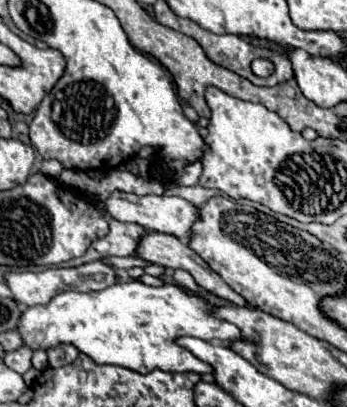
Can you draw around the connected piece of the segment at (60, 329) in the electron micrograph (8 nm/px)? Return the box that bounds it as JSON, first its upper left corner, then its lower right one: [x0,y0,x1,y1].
[17,281,245,375]

